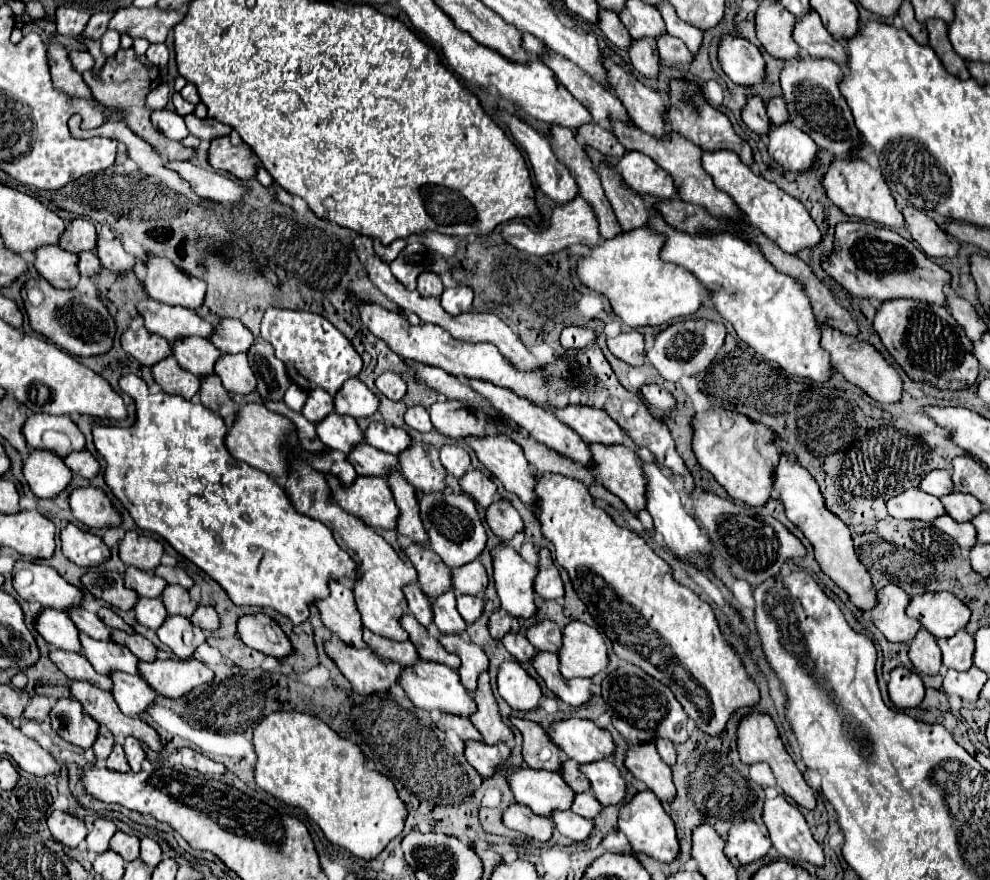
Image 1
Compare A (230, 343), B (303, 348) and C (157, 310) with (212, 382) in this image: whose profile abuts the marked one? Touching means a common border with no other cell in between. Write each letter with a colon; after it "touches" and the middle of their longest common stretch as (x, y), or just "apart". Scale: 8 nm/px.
A: apart
B: apart
C: apart

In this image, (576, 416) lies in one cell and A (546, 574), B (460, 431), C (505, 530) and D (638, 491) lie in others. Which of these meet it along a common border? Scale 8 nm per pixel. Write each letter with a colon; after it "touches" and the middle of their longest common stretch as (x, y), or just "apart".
A: apart
B: apart
C: apart
D: touches (606, 445)

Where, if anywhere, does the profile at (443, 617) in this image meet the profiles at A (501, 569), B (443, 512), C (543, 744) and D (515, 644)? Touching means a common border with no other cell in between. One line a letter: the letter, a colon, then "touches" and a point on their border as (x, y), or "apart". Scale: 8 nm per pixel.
A: apart
B: apart
C: apart
D: apart

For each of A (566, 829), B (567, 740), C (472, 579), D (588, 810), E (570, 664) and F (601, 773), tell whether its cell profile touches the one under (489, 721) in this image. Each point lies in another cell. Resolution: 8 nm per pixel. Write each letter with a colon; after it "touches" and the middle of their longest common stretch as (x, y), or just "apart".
A: apart
B: apart
C: apart
D: apart
E: apart
F: apart

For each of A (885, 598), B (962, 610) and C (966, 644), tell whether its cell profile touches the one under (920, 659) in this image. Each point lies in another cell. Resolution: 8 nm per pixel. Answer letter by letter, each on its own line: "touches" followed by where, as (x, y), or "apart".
A: touches (915, 635)
B: touches (930, 633)
C: touches (940, 652)

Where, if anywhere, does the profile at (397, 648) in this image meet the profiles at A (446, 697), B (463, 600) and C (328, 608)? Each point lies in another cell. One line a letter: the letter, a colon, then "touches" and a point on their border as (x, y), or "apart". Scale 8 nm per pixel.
A: touches (411, 664)
B: apart
C: touches (363, 638)

